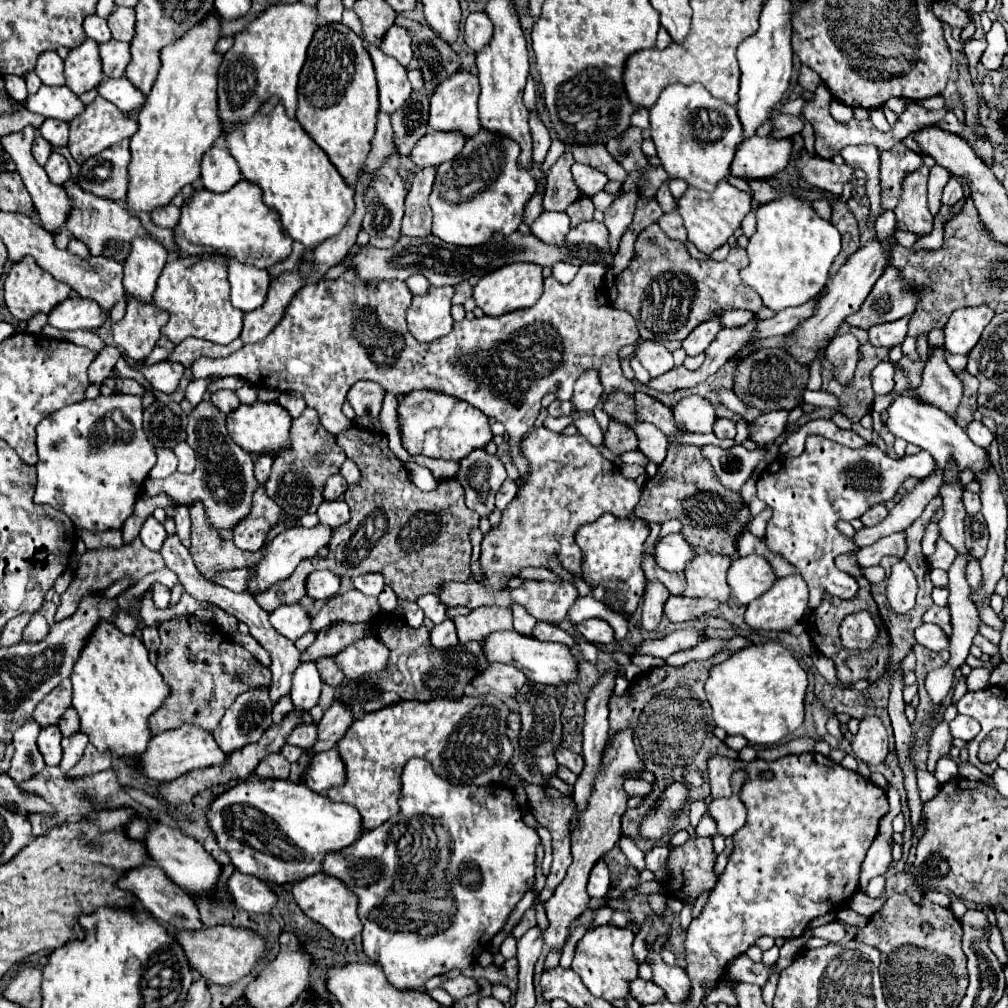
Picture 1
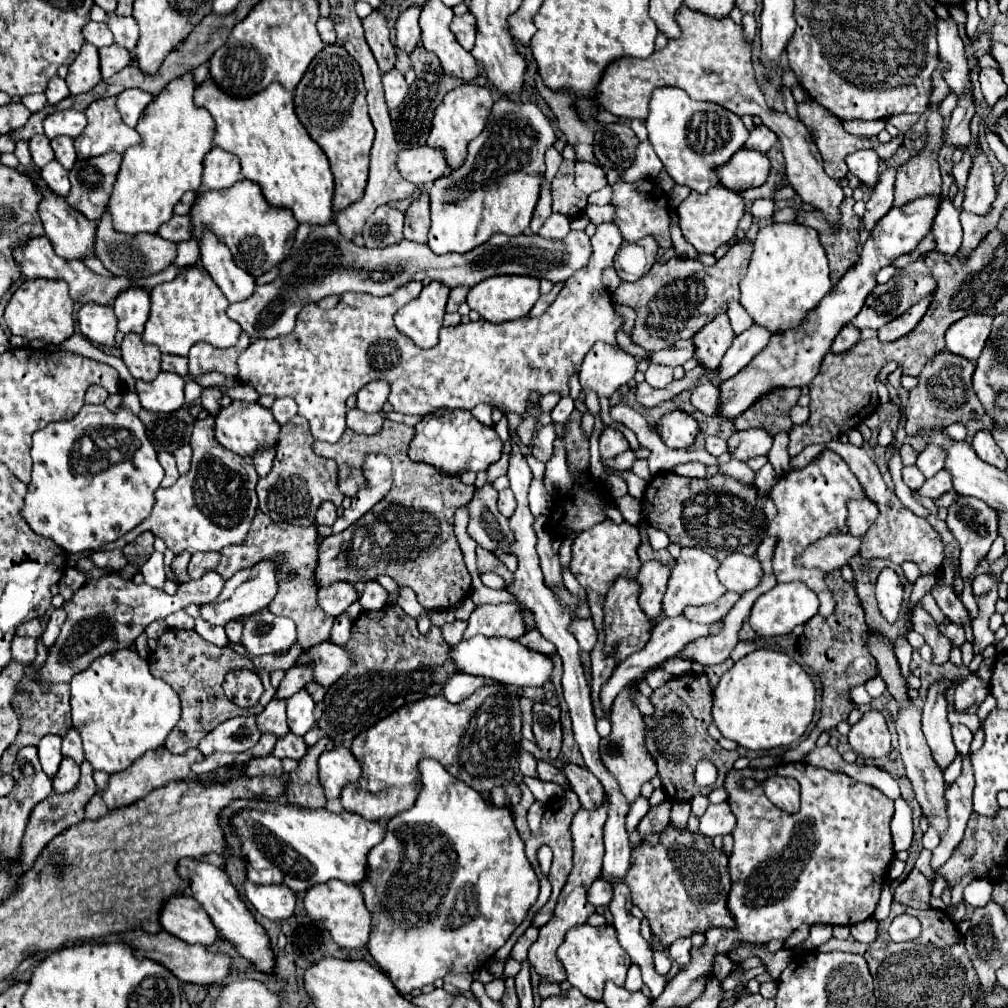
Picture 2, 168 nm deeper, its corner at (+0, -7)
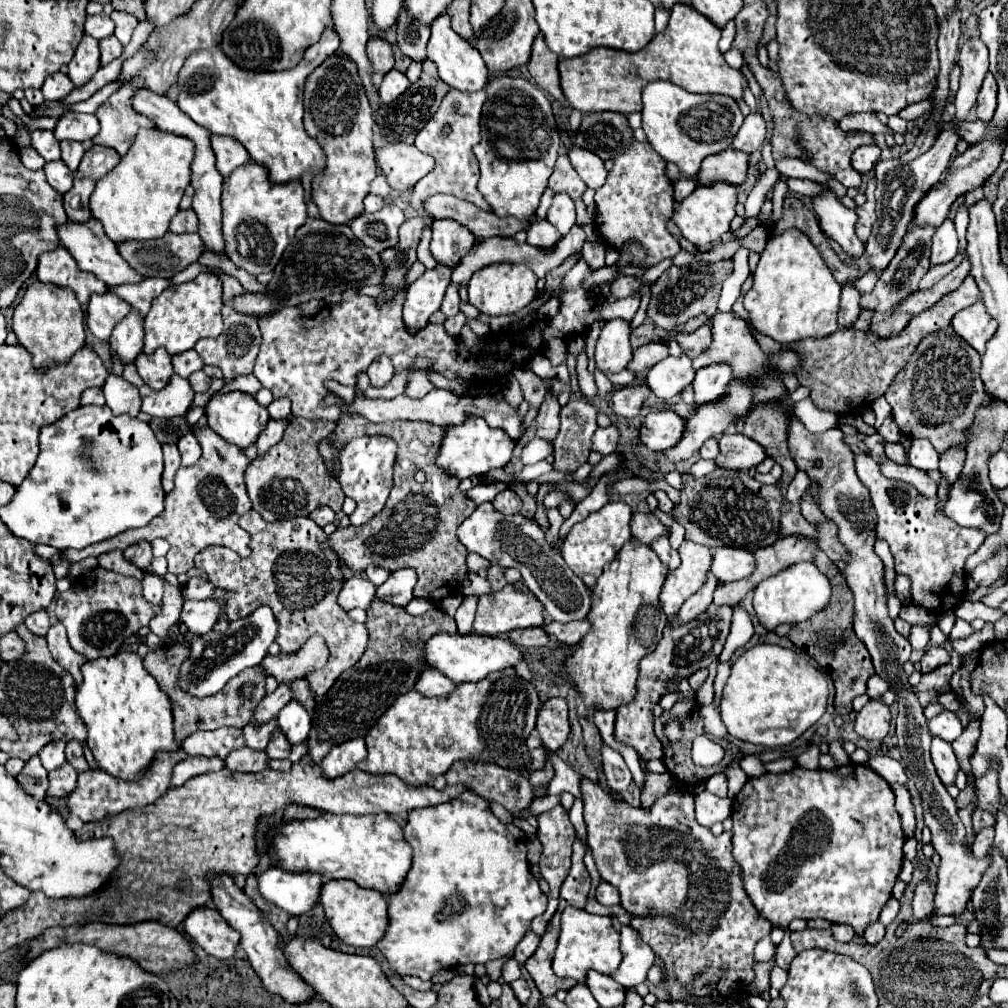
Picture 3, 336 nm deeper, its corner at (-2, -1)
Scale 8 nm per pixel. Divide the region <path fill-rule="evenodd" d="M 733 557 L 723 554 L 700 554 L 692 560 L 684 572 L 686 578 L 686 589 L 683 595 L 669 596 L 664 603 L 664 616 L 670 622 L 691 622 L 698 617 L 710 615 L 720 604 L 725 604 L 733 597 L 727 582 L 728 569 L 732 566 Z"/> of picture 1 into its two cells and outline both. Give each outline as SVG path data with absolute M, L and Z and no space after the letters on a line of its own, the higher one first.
M700 554L692 560L684 572L686 589L683 595L710 598L725 604L733 597L727 582L728 569L733 557L723 554Z
M685 595L669 596L668 601L664 603L663 615L670 622L691 622L698 617L710 615L720 604L720 602L713 601L710 598L697 598Z

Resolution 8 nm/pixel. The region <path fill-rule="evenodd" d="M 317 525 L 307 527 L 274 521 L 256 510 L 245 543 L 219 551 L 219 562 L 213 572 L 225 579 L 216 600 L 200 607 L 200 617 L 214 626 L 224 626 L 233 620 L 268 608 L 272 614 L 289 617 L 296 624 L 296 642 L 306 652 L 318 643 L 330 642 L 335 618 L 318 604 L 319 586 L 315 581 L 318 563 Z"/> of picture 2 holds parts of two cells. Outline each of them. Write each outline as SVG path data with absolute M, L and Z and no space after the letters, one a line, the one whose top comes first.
M256 510L245 543L220 550L219 562L213 566L213 572L228 580L236 572L254 567L260 561L275 561L277 592L267 608L274 615L289 617L294 621L297 630L295 643L300 645L303 652L318 643L330 642L335 624L335 618L324 612L318 604L319 586L315 581L315 571L318 563L319 534L316 527L316 524L304 527L274 521Z
M260 561L254 567L242 569L225 580L224 587L221 589L220 595L216 600L200 607L200 617L206 623L214 626L224 626L233 620L240 620L247 615L258 613L272 602L272 598L276 596L276 563L275 561Z

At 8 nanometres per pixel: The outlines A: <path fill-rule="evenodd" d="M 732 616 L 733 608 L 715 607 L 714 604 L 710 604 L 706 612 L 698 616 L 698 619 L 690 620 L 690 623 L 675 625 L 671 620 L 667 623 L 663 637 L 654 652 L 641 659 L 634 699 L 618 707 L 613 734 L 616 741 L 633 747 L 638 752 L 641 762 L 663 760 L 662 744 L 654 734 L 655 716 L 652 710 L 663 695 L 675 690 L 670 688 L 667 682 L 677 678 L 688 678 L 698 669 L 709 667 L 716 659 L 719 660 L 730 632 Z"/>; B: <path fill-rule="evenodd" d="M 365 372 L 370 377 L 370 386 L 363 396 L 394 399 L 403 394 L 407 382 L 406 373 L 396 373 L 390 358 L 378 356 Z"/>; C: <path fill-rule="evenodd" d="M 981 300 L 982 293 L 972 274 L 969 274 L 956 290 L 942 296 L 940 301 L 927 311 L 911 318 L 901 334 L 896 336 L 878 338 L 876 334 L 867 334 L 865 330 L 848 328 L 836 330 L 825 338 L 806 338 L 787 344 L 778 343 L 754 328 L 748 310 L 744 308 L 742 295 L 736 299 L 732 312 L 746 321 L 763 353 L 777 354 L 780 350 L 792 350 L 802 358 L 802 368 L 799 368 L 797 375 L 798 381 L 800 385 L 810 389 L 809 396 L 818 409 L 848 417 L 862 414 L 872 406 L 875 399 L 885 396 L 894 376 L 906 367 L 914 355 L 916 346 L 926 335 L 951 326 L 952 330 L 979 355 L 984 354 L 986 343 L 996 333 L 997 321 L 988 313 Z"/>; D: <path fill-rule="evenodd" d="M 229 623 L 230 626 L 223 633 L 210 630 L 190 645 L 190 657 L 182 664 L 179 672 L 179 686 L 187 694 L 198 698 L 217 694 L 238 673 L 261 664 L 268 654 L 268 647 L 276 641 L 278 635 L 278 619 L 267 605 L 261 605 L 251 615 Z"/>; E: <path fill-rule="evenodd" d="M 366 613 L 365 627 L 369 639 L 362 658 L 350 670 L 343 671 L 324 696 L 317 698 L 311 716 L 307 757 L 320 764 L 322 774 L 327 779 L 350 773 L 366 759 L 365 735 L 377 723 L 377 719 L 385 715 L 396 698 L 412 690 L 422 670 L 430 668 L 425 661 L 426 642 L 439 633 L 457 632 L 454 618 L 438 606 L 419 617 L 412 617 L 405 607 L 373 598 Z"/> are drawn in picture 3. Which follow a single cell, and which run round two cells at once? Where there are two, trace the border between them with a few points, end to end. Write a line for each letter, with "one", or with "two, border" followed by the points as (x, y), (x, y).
A: one
B: two, border (394, 371), (392, 378), (383, 386), (370, 386)
C: two, border (980, 300), (962, 308), (951, 319), (951, 325)
D: one
E: two, border (364, 738), (349, 738), (338, 743), (320, 760), (320, 763)

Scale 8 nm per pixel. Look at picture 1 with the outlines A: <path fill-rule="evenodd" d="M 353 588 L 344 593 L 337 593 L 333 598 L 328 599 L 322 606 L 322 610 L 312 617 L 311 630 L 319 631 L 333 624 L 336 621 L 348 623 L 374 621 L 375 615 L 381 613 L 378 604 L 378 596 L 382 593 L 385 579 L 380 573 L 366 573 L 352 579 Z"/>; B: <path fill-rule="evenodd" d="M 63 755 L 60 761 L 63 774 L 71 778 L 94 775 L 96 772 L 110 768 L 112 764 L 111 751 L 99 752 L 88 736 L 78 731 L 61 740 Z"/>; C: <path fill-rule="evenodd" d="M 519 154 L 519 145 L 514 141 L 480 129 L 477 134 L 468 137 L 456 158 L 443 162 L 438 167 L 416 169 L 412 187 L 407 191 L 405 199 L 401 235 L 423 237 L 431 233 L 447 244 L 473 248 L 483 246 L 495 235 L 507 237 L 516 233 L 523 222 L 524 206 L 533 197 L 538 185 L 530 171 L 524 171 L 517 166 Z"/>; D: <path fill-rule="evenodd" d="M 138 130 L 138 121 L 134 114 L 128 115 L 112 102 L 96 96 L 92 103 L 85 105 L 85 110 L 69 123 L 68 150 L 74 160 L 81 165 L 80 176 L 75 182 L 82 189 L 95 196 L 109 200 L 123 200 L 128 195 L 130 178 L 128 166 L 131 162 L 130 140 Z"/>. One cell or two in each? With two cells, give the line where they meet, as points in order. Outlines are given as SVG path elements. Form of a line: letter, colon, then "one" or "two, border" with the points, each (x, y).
A: two, border (352, 588), (358, 589), (366, 595), (375, 595), (377, 597)
B: two, border (88, 742), (79, 759), (67, 773)
C: two, border (437, 167), (428, 197), (428, 204), (432, 215), (431, 232)
D: two, border (128, 138), (125, 137), (110, 145), (100, 153), (91, 156), (81, 165)

